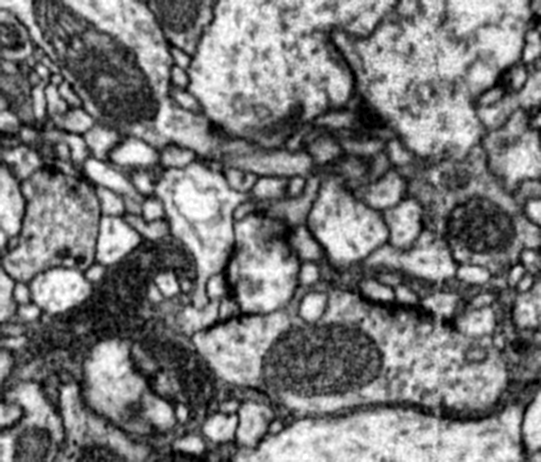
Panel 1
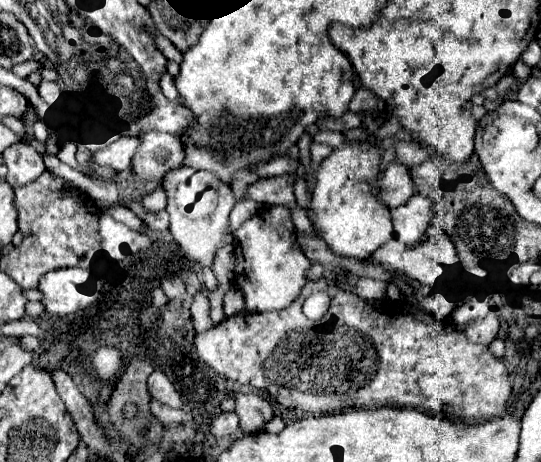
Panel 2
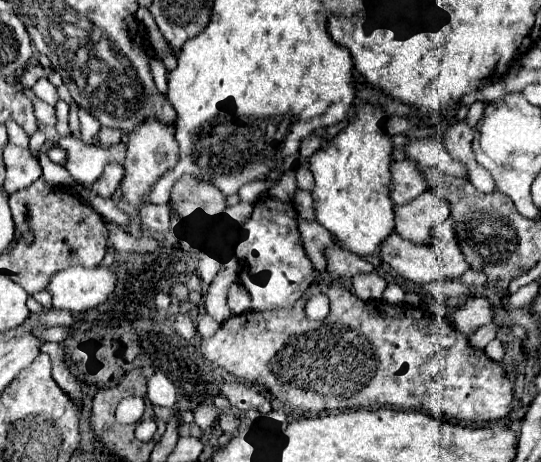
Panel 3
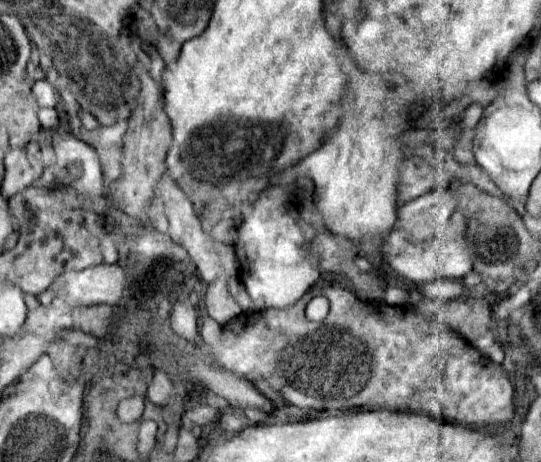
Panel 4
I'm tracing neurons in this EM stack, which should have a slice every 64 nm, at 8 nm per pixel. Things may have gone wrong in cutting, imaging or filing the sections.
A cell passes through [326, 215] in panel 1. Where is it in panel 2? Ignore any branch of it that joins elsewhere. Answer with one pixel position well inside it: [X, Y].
[353, 222]

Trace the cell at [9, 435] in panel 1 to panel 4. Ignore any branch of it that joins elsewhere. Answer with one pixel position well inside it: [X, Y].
[33, 436]

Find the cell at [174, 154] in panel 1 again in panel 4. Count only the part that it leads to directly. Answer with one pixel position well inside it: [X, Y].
[149, 138]

